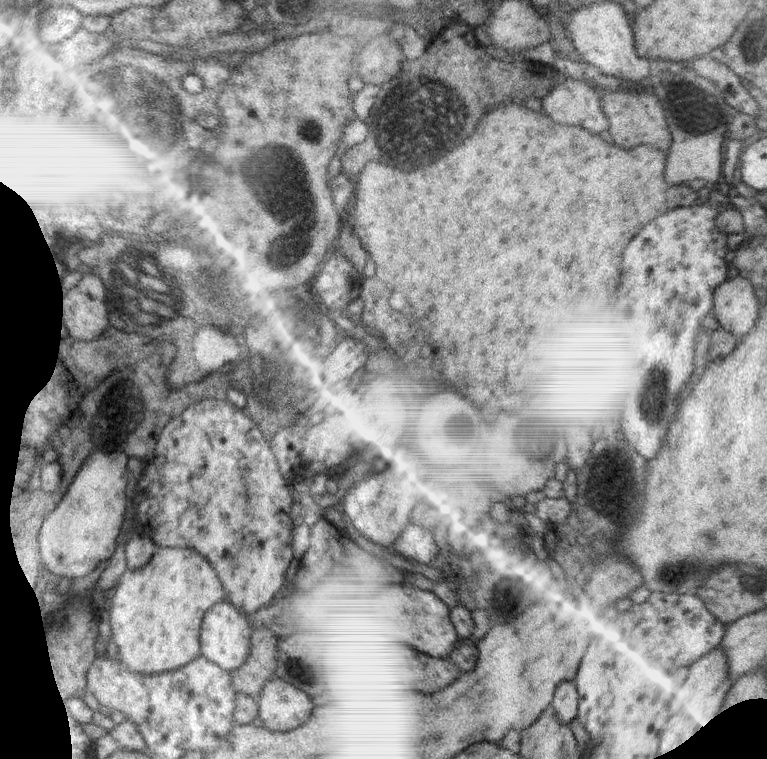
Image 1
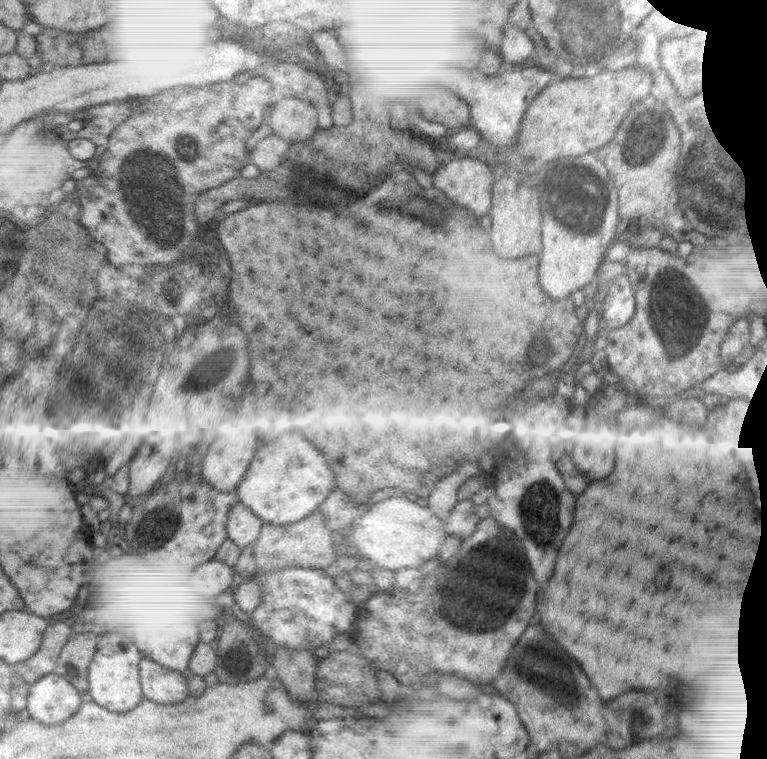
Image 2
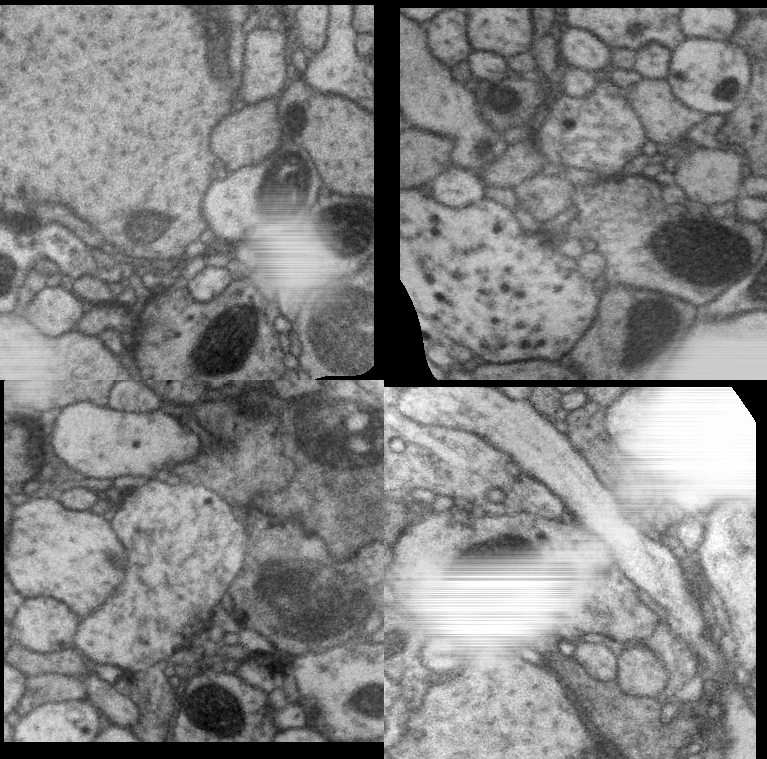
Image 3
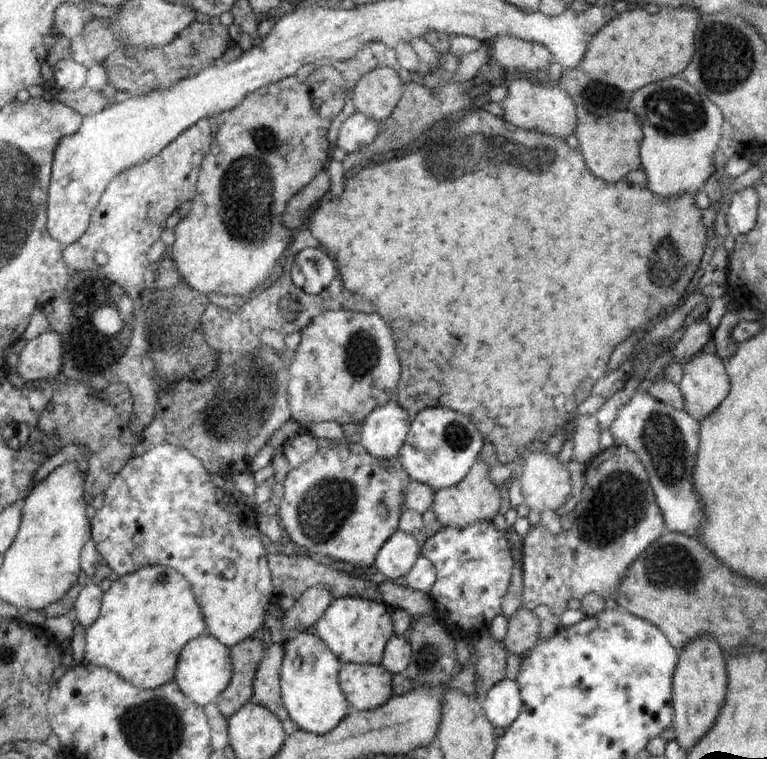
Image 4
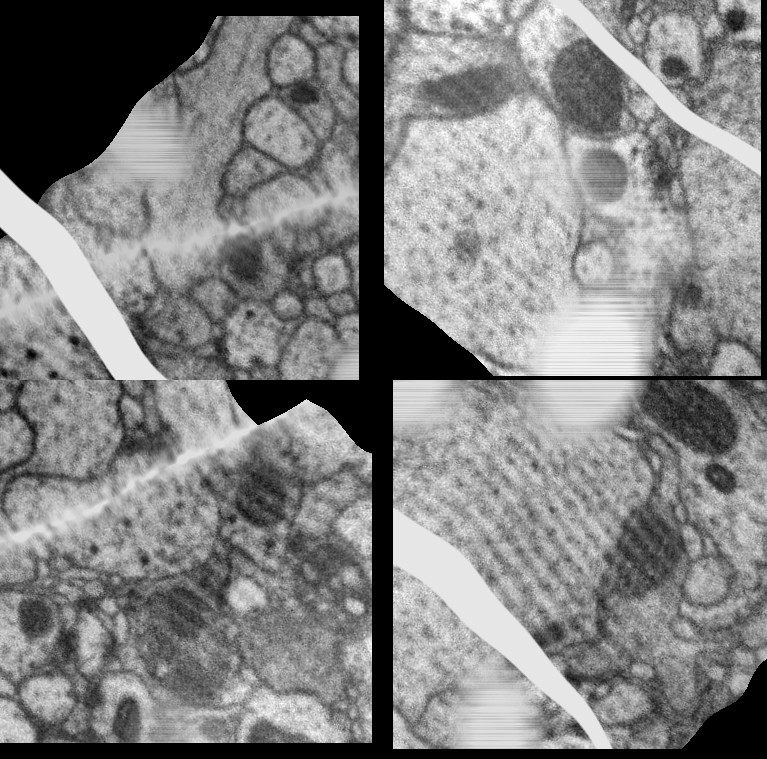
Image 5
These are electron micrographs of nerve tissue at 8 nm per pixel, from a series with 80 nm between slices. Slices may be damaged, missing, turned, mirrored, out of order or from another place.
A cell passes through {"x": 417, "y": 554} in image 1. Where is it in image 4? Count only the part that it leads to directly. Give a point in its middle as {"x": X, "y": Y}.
{"x": 402, "y": 552}

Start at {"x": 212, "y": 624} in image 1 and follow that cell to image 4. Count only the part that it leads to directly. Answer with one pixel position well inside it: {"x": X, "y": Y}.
{"x": 205, "y": 672}

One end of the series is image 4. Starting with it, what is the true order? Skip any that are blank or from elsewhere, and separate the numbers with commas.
4, 3, 2, 5, 1

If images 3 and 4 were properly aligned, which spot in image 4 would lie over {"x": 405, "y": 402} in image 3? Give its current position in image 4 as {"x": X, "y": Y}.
{"x": 61, "y": 234}

